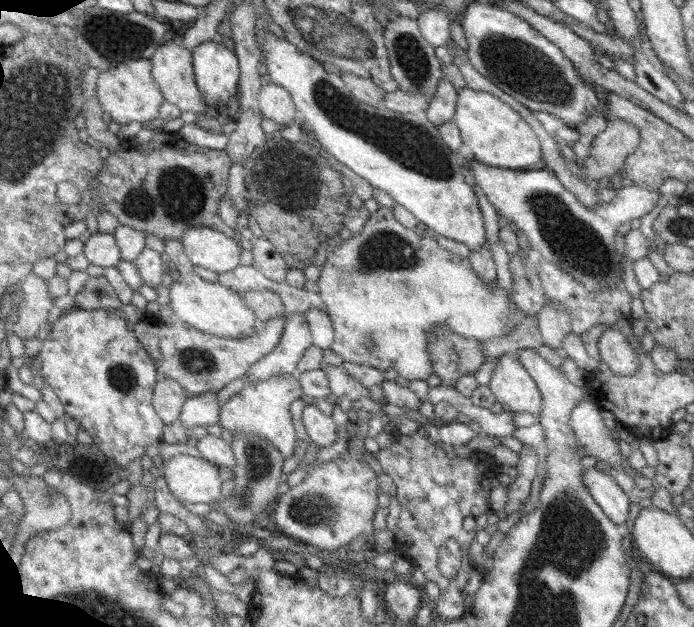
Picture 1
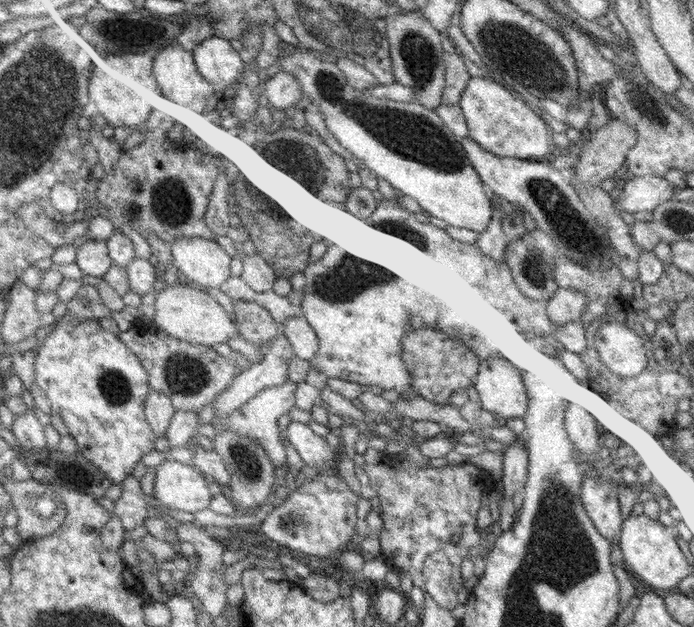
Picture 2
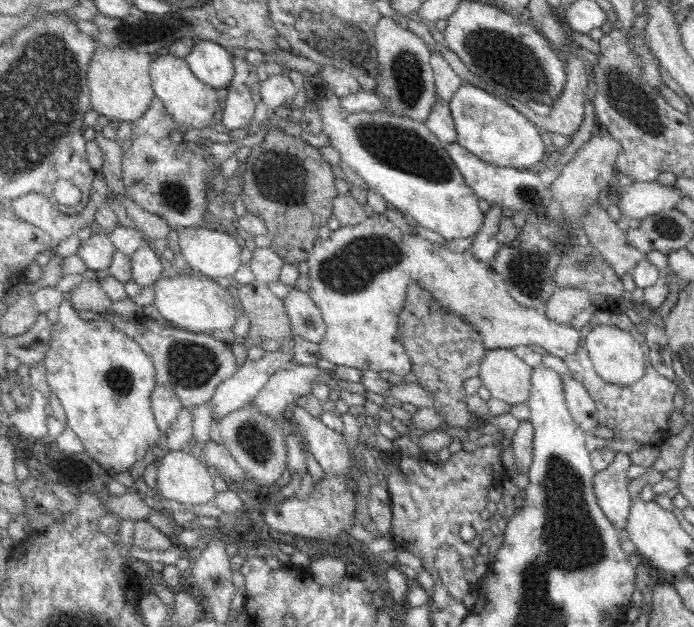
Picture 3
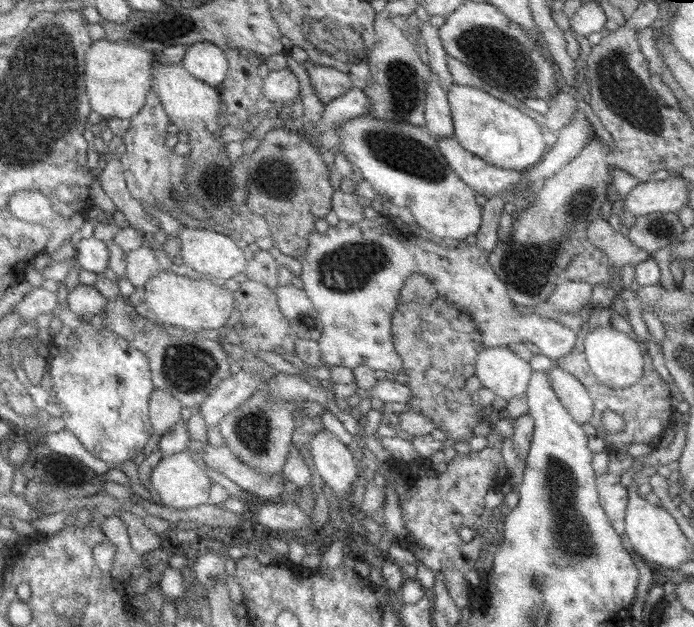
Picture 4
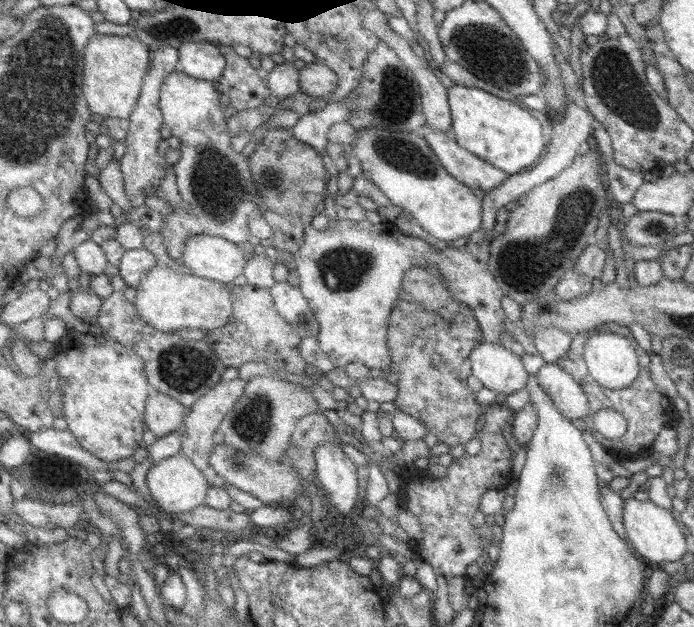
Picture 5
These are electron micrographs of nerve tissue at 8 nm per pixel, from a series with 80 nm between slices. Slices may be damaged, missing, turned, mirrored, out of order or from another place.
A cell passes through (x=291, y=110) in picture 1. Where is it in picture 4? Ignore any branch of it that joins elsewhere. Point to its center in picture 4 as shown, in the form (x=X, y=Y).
(x=282, y=88)

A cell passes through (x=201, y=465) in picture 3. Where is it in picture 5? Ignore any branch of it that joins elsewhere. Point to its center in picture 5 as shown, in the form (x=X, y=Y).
(x=179, y=486)

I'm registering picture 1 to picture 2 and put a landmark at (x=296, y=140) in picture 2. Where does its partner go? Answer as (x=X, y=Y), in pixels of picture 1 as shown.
(x=289, y=149)

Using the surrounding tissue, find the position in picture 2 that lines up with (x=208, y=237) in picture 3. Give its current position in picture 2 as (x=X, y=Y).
(x=200, y=247)

